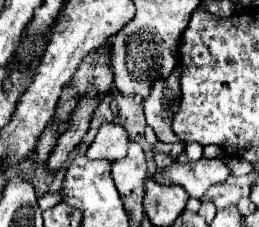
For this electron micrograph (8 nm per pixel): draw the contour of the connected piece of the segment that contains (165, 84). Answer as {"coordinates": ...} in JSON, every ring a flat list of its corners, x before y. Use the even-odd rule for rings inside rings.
{"coordinates":[[176,65,168,77,160,77,152,83,150,95,144,99,146,123,154,129,158,141,180,143,180,137,172,131,172,117,180,107,180,75,182,69]]}

